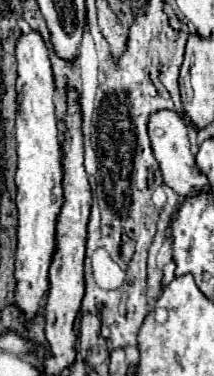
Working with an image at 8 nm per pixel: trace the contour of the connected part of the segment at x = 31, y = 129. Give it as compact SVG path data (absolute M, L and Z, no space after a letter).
M38 31L22 33L16 41L18 61L18 113L16 113L16 143L18 143L18 171L16 171L16 207L18 207L18 251L16 251L16 305L24 311L26 321L40 311L44 293L48 291L48 267L56 249L56 217L62 205L62 155L58 143L56 115L54 115L54 77L48 59L48 47Z

